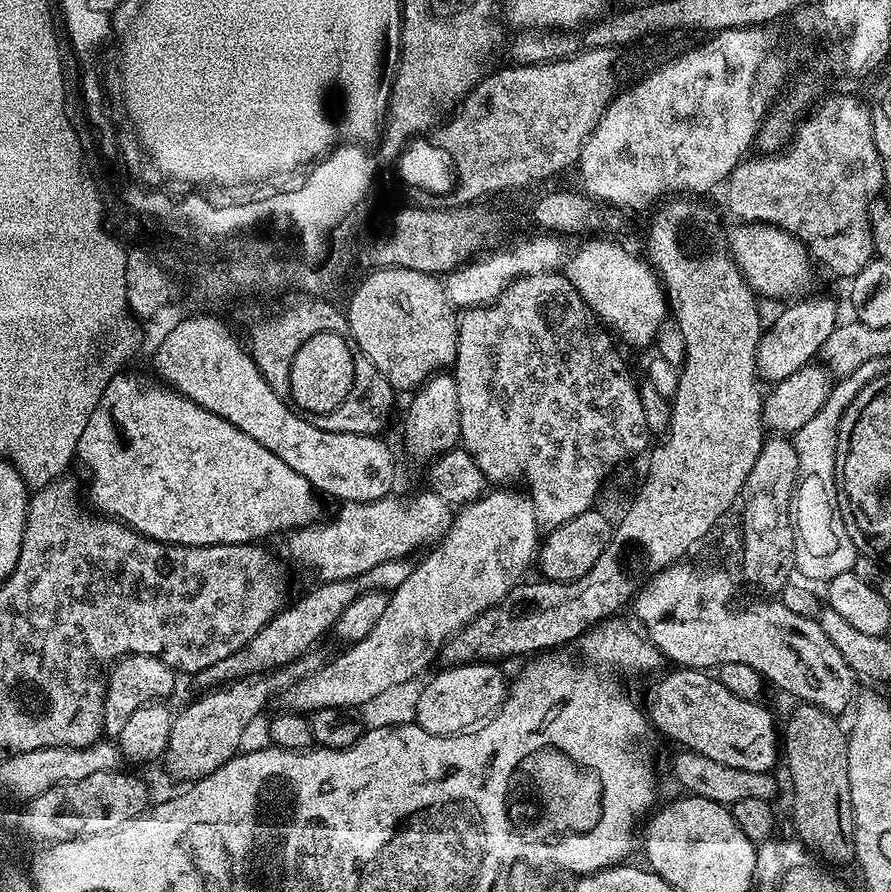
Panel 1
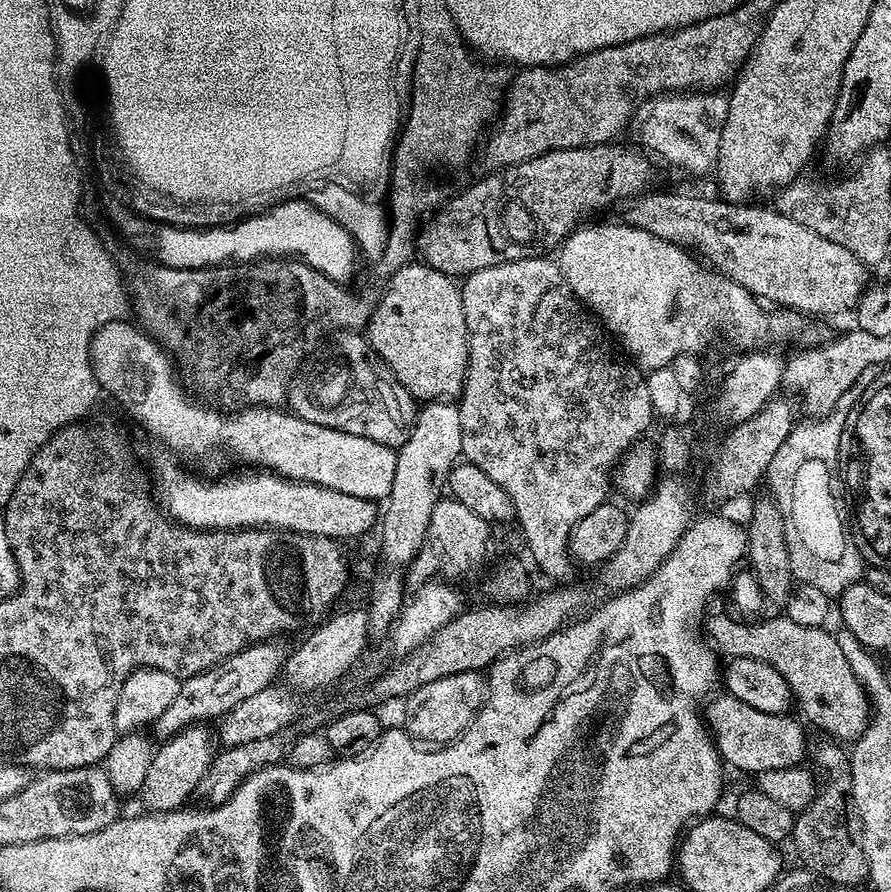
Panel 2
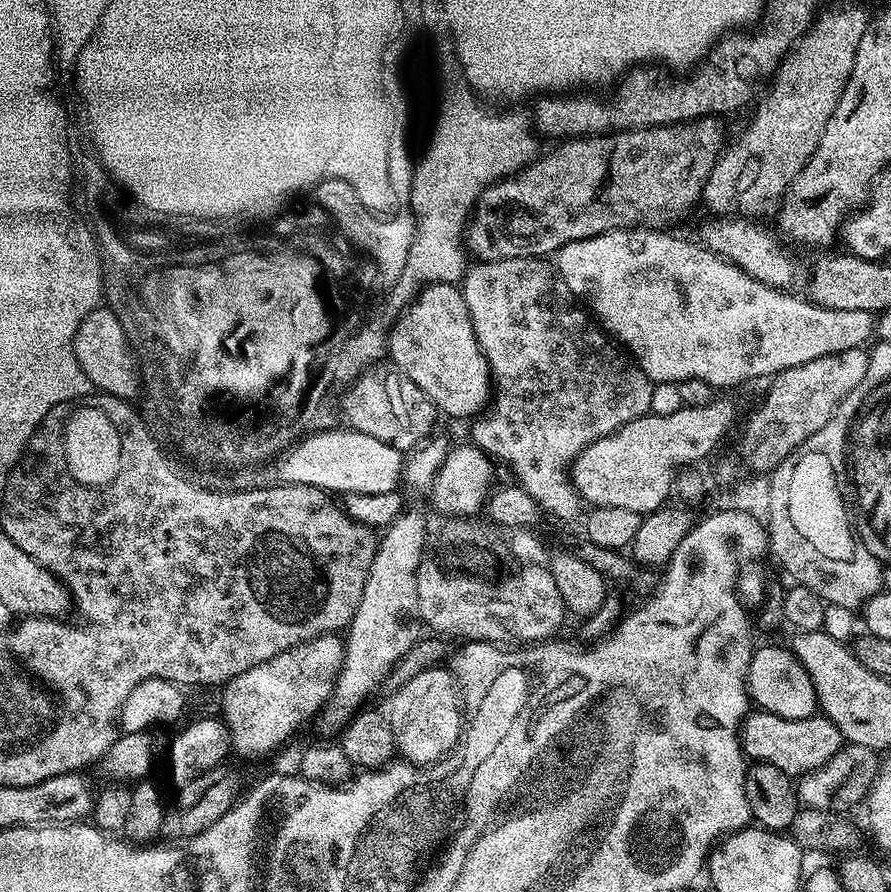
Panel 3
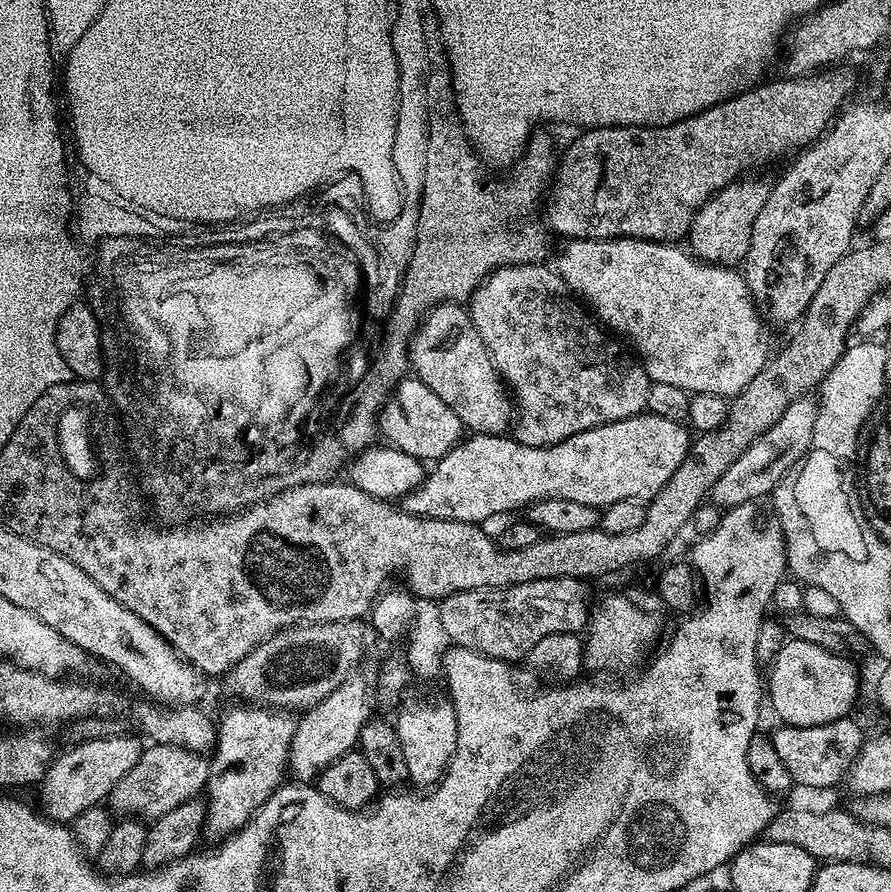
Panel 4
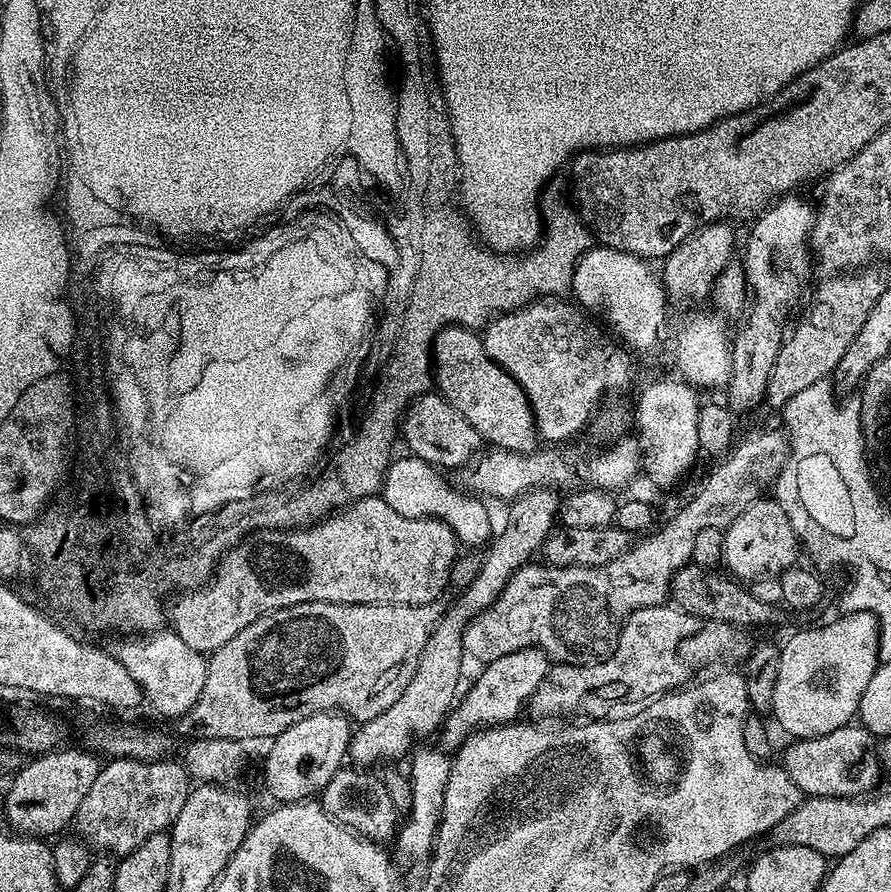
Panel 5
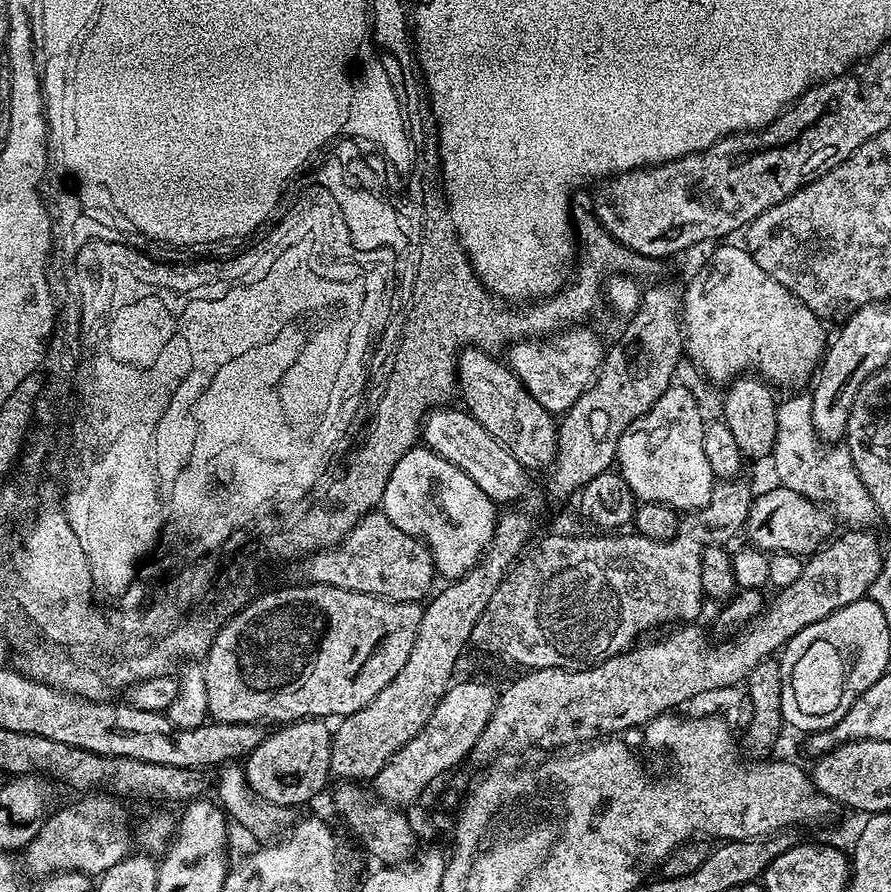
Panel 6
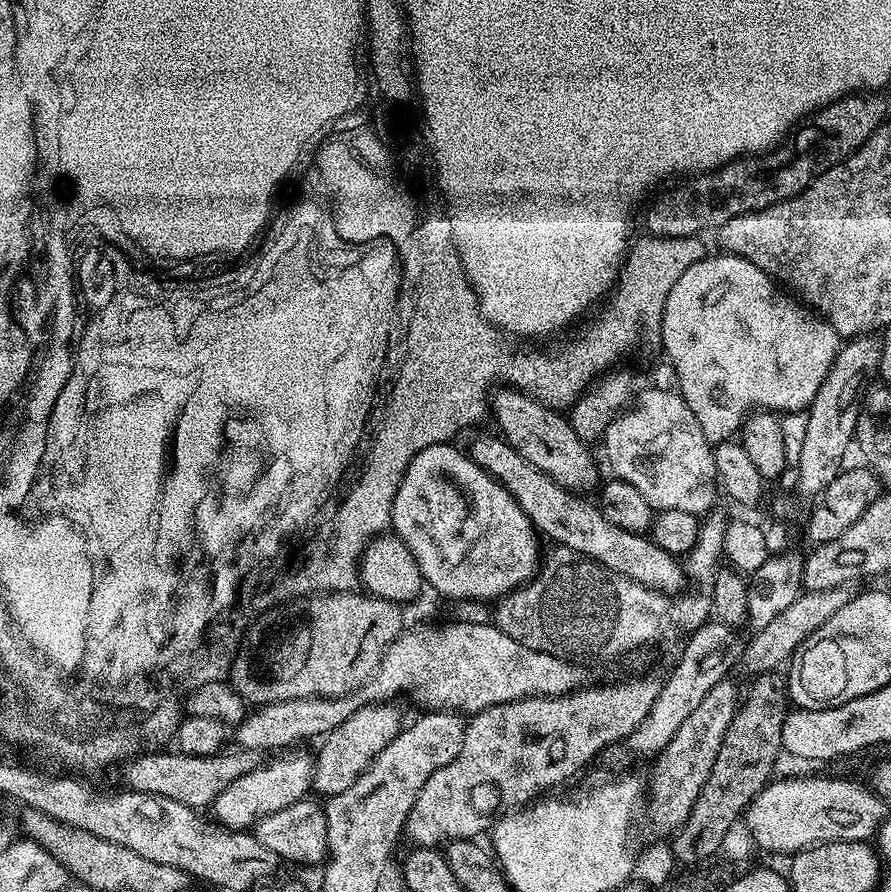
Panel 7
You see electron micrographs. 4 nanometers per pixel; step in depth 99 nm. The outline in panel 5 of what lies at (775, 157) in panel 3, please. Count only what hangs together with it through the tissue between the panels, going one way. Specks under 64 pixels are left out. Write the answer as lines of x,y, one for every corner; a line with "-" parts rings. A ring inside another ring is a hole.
717,222
694,230
671,252
663,257
662,281
667,297
673,305
688,304
691,300
707,297
722,270
733,263
732,251
737,251
736,232
731,223

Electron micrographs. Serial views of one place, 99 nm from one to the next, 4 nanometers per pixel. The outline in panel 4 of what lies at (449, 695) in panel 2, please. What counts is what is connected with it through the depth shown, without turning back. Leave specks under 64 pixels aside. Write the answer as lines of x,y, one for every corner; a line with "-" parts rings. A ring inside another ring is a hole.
408,700
394,719
394,727
405,755
408,780
416,783
417,789
435,785
443,777
460,743
462,724
456,721
455,706
448,700

